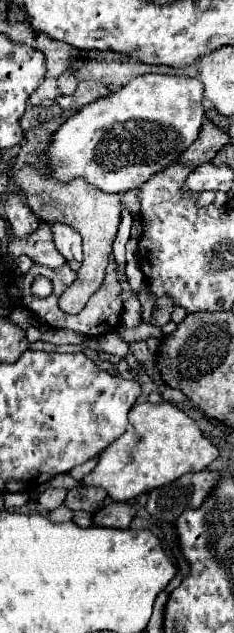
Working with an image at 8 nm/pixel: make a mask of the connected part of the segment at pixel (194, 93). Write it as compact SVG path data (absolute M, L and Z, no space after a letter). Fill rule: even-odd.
M139 75L113 95L69 117L49 145L47 167L61 183L83 177L105 193L125 193L177 161L199 137L203 115L203 83L199 79Z

